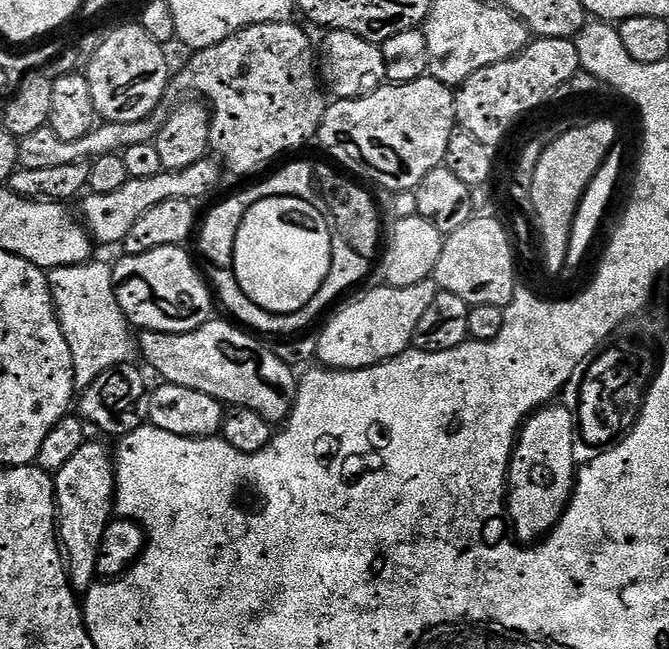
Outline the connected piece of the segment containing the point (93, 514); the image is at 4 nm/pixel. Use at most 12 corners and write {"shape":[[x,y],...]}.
{"shape":[[85,442],[54,473],[56,527],[77,594],[97,583],[116,466]]}

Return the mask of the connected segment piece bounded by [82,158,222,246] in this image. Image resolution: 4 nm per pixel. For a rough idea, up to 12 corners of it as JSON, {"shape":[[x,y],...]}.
{"shape":[[205,158],[186,170],[128,179],[85,195],[82,223],[97,245],[123,245],[158,202],[200,202],[220,180]]}

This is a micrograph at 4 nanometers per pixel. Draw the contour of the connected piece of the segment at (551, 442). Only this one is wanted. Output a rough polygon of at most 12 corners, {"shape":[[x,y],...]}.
{"shape":[[568,414],[520,429],[507,495],[524,538],[548,528],[572,474]]}

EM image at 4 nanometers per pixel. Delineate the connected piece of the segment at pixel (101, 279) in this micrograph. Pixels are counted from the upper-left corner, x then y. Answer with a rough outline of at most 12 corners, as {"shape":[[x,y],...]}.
{"shape":[[110,264],[47,271],[73,389],[136,350]]}

